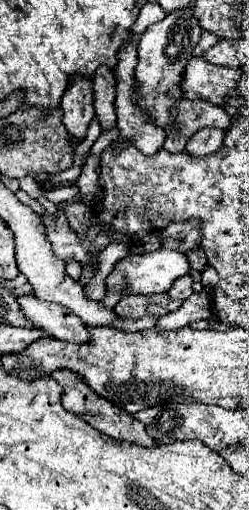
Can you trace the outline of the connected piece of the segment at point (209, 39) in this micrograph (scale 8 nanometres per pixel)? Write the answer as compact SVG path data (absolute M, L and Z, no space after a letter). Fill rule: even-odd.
M208 31L203 32L201 40L195 46L193 55L202 57L208 49L217 43L217 41L218 37L215 34L209 33Z

